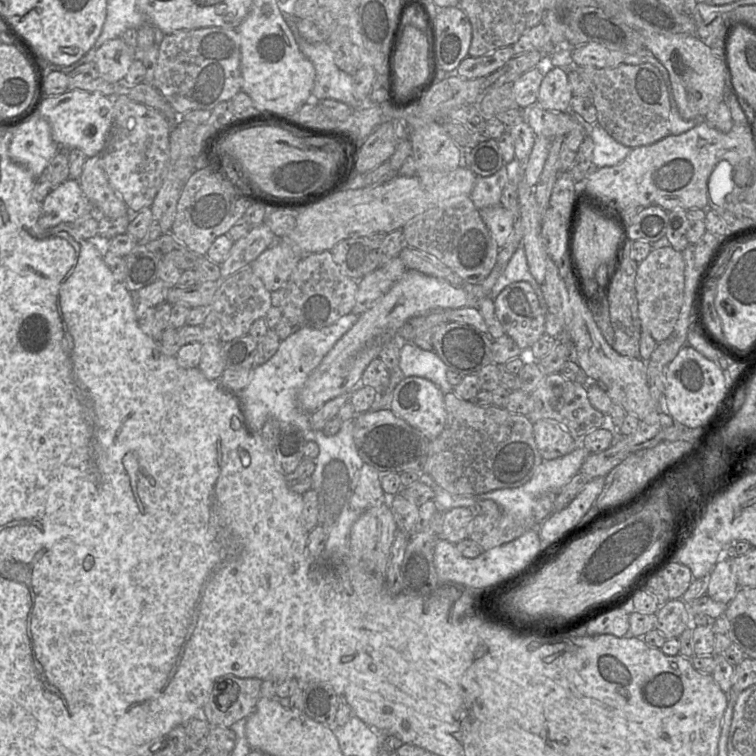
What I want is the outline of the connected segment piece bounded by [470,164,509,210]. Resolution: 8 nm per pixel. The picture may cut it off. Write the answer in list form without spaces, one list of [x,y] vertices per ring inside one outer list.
[[[506,164],[491,176],[477,176],[470,194],[474,205],[479,210],[499,205],[503,189],[508,182],[509,171]]]

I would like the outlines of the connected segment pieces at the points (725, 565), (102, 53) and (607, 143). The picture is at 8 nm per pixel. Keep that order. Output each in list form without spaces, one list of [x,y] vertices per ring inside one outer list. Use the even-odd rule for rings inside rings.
[[[720,559],[710,572],[706,594],[716,602],[728,605],[739,586],[730,567],[730,559]]]
[[[121,38],[106,41],[96,51],[94,63],[101,76],[110,82],[123,82],[132,62],[137,59]]]
[[[598,122],[590,126],[594,141],[593,162],[598,167],[612,167],[622,162],[633,148],[615,140]]]

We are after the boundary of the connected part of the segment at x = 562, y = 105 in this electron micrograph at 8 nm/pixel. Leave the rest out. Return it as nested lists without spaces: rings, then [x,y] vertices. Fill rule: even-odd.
[[[551,66],[540,85],[538,102],[546,110],[567,112],[573,97],[567,69]]]

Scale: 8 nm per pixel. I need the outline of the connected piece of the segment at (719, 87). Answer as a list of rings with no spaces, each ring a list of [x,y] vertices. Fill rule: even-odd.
[[[639,32],[646,48],[667,68],[678,110],[684,119],[704,117],[710,109],[724,101],[727,86],[733,91],[727,60],[716,56],[696,35]]]

